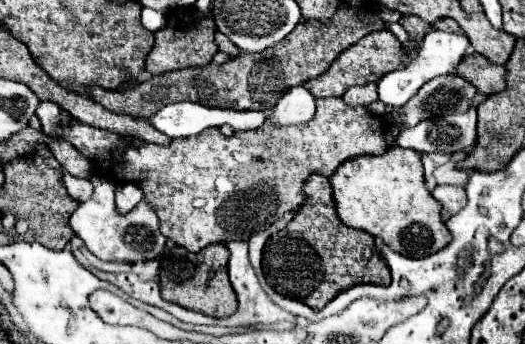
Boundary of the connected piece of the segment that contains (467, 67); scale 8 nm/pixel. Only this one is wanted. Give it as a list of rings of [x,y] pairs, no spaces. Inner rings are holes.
[[[468,54],[466,60],[458,64],[456,72],[474,84],[482,94],[496,94],[506,88],[506,68],[488,62],[480,54]]]

